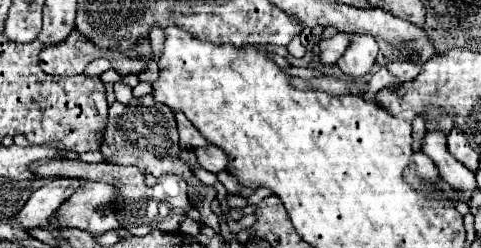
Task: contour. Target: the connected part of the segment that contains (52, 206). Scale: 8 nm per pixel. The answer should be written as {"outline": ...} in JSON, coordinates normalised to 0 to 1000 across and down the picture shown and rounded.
{"outline":[[[114,718],[102,726],[89,758],[73,766],[48,847],[35,863],[35,895],[44,903],[48,927],[69,927],[69,919],[98,919],[102,879],[119,855],[123,823],[148,790],[164,758],[168,726],[148,726],[148,718]]]}

